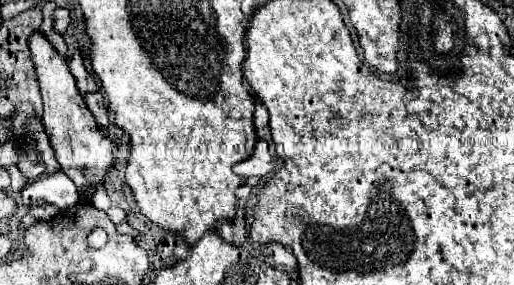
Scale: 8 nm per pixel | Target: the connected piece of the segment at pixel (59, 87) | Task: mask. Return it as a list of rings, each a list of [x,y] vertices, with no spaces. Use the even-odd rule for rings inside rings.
[[[41,30],[31,34],[29,50],[31,50],[31,60],[35,64],[37,82],[43,98],[43,126],[47,128],[47,134],[51,138],[55,158],[61,164],[61,170],[77,184],[77,188],[83,188],[87,184],[93,184],[95,188],[105,178],[109,166],[113,164],[117,148],[97,128],[97,122],[89,112],[67,68],[67,60],[55,50],[55,46],[47,40],[47,36]]]

